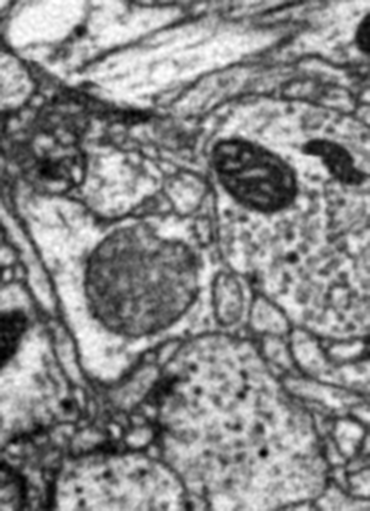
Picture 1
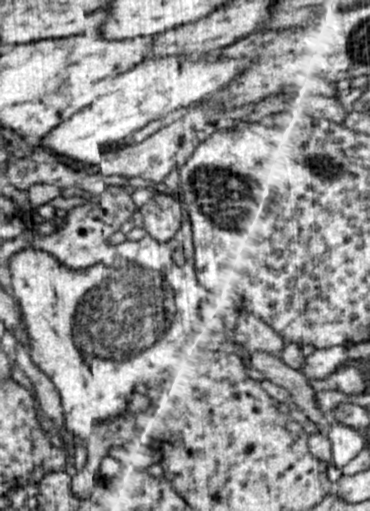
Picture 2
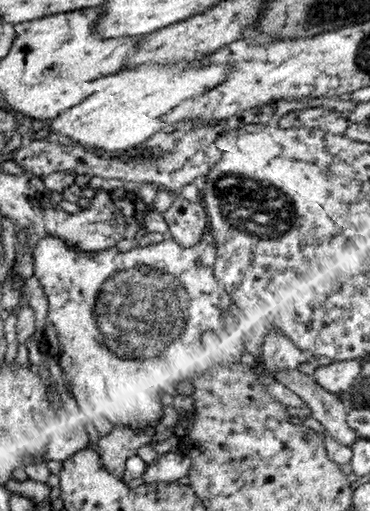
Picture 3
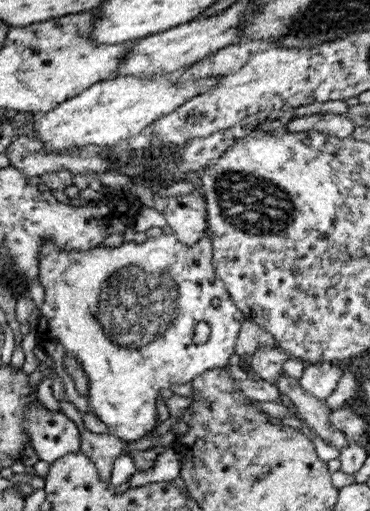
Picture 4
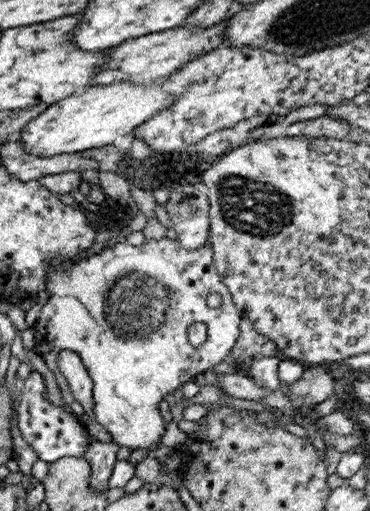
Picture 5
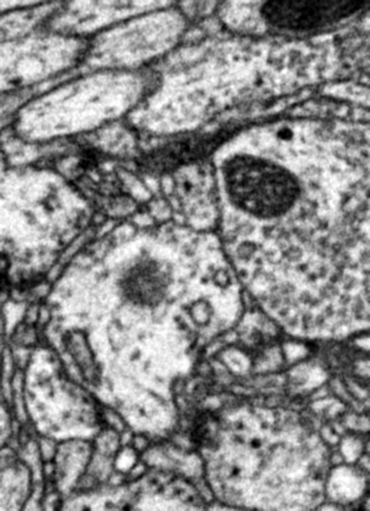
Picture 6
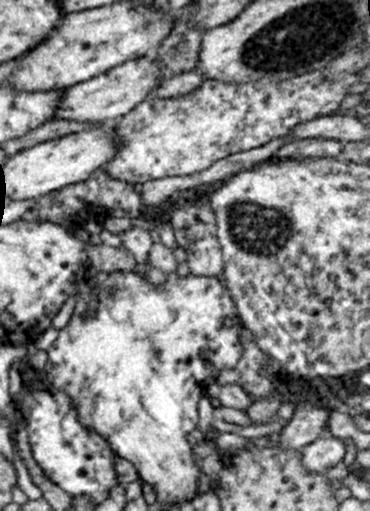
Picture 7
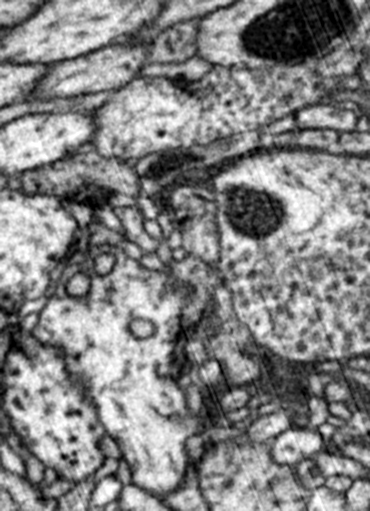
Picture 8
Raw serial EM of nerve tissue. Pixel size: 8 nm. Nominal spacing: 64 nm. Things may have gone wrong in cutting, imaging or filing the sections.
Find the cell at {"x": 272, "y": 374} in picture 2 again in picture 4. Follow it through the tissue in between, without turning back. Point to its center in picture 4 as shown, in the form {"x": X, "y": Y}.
{"x": 313, "y": 411}

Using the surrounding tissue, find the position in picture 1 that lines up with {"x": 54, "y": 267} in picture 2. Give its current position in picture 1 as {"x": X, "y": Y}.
{"x": 74, "y": 217}

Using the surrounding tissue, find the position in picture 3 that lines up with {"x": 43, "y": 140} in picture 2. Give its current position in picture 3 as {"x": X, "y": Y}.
{"x": 65, "y": 121}

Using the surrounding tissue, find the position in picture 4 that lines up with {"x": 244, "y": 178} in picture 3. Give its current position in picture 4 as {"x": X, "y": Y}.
{"x": 241, "y": 172}

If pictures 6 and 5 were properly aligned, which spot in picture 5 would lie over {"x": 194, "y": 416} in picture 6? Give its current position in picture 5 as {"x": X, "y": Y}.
{"x": 186, "y": 437}

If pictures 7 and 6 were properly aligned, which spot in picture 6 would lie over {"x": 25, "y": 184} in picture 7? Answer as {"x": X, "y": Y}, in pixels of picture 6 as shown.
{"x": 29, "y": 131}

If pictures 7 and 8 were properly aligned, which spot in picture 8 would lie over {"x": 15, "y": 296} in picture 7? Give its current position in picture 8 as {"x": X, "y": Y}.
{"x": 7, "y": 262}

